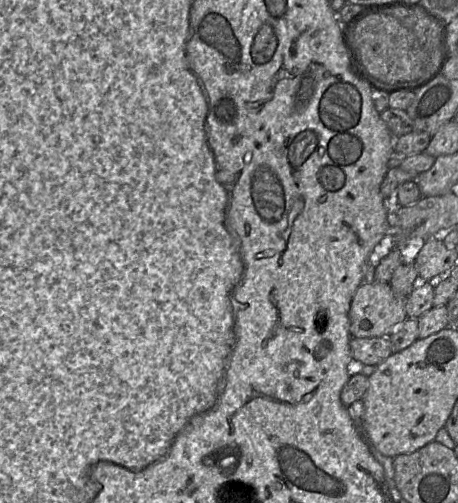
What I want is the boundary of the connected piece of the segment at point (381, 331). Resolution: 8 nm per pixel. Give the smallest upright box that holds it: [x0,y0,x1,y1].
[349,281,407,337]

